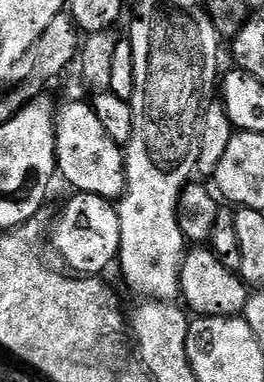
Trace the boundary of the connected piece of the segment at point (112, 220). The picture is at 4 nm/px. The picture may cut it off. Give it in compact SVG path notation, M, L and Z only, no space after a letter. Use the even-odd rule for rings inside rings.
M75 192L73 196L63 207L62 214L55 219L50 241L71 274L105 274L105 269L117 262L120 251L120 215L115 202L109 197L91 193Z

